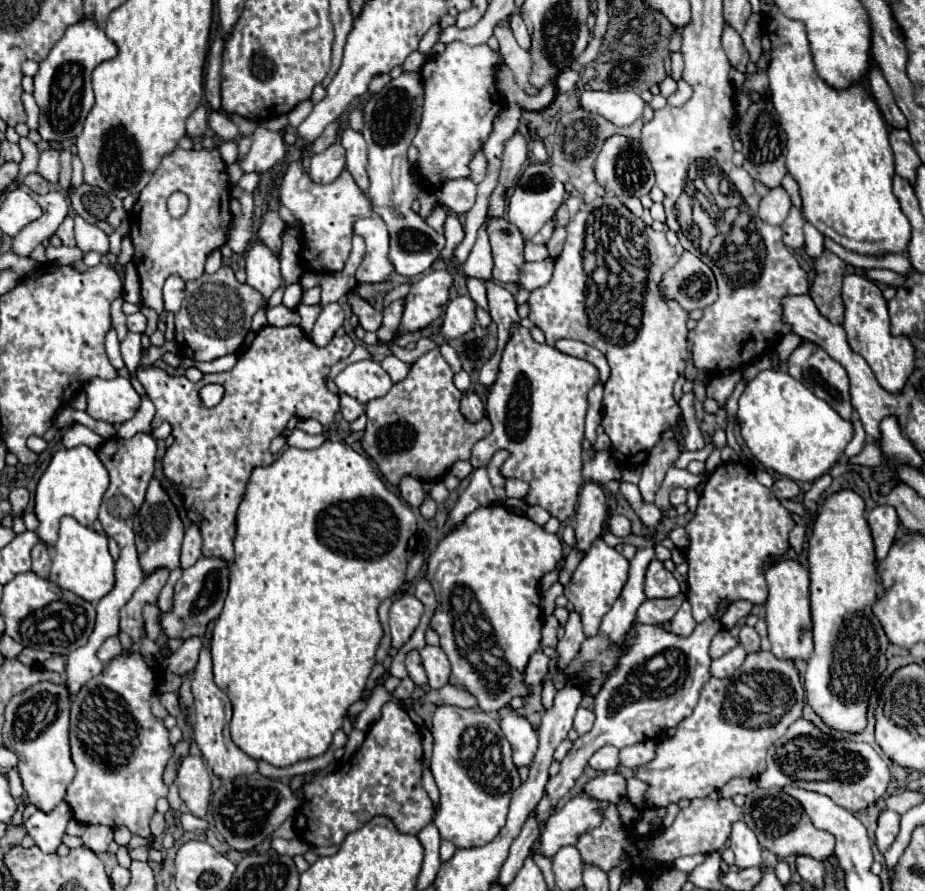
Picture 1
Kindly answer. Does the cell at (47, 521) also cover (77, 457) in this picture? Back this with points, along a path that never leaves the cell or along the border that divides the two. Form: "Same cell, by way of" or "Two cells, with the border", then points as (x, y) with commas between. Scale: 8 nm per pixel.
Same cell, by way of (64, 488)

